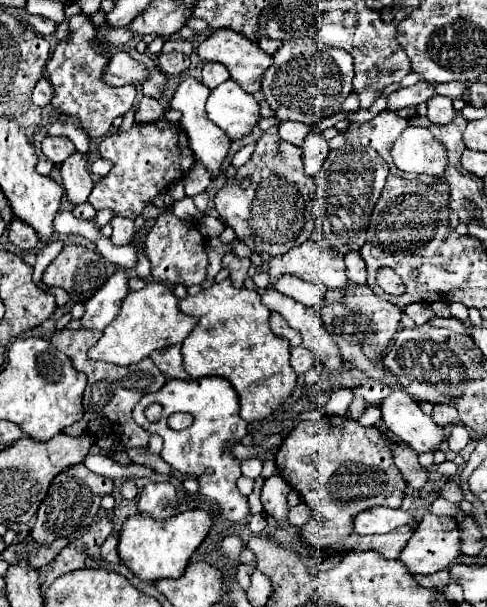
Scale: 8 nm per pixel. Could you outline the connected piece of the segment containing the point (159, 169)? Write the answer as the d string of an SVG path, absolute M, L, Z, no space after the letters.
M134 123L130 131L120 135L104 137L100 143L100 155L114 163L112 171L94 183L88 203L100 209L112 209L120 217L138 217L144 203L148 203L158 193L166 191L170 183L184 177L194 163L192 149L182 129L156 129L150 123Z

